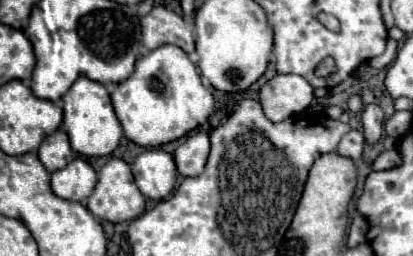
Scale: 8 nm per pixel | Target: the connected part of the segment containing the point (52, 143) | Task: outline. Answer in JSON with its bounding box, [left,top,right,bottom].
[38,130,76,172]

